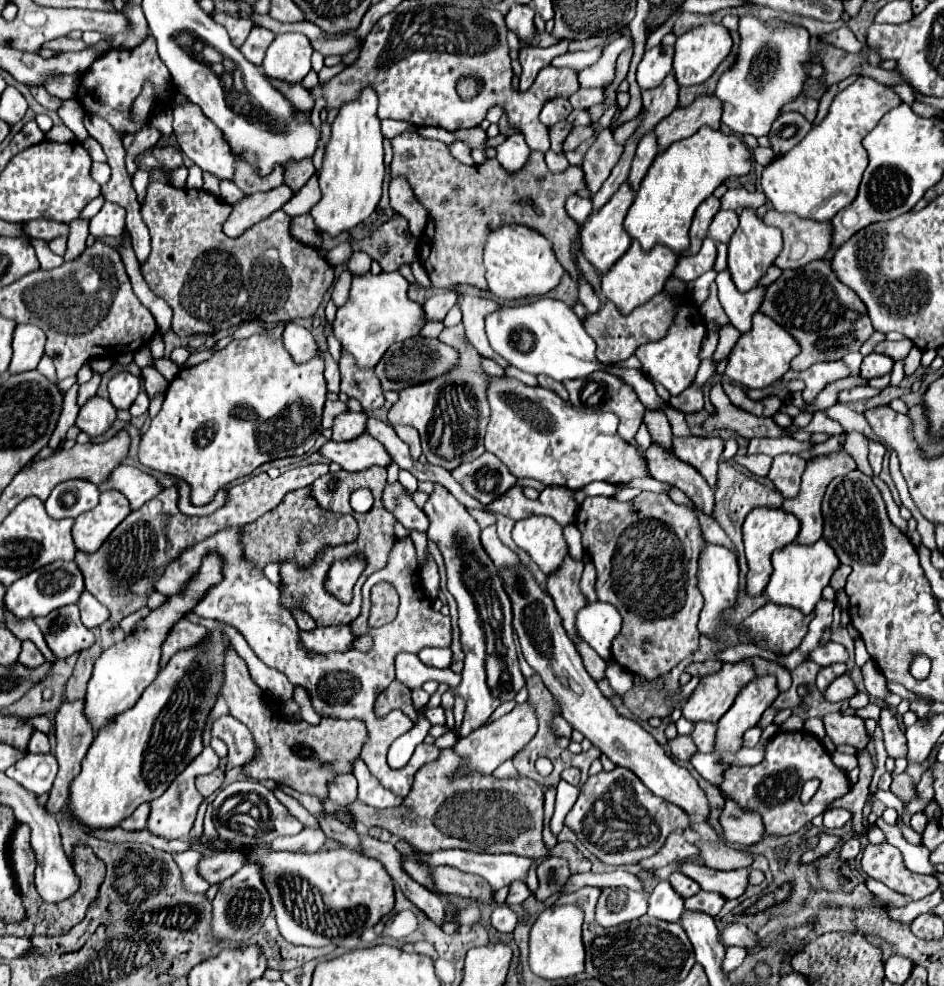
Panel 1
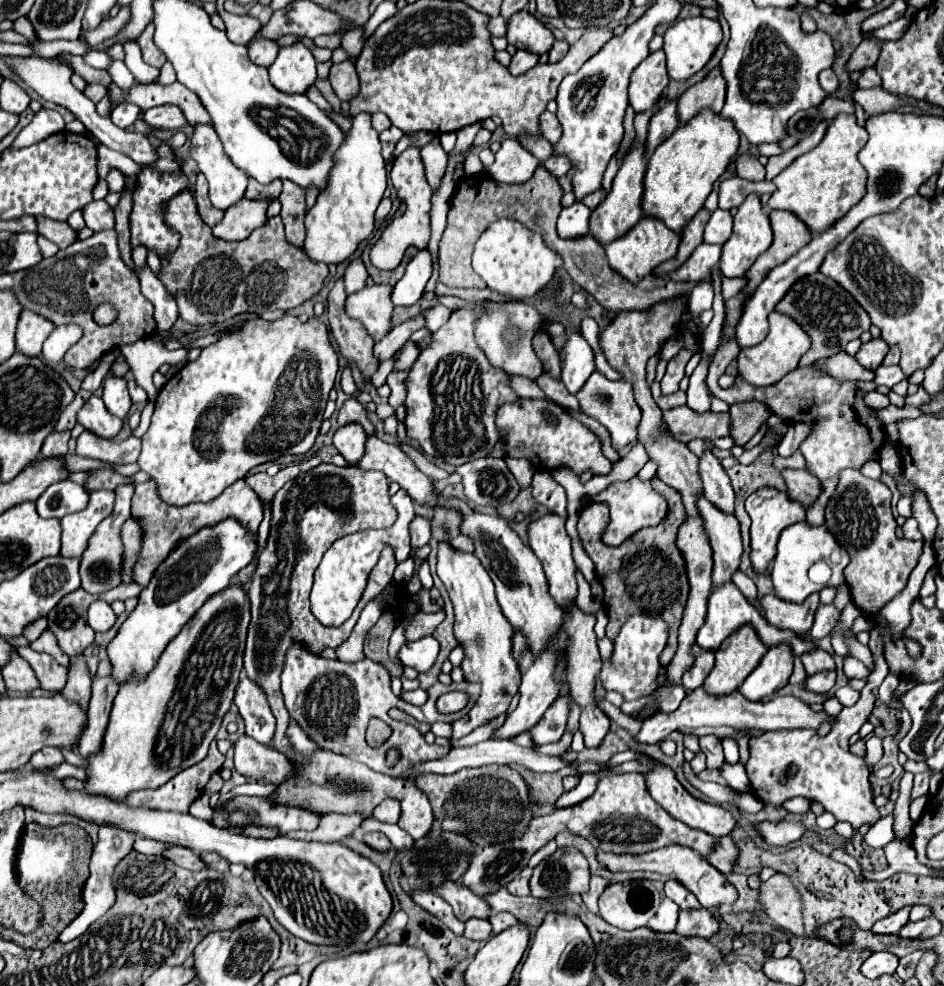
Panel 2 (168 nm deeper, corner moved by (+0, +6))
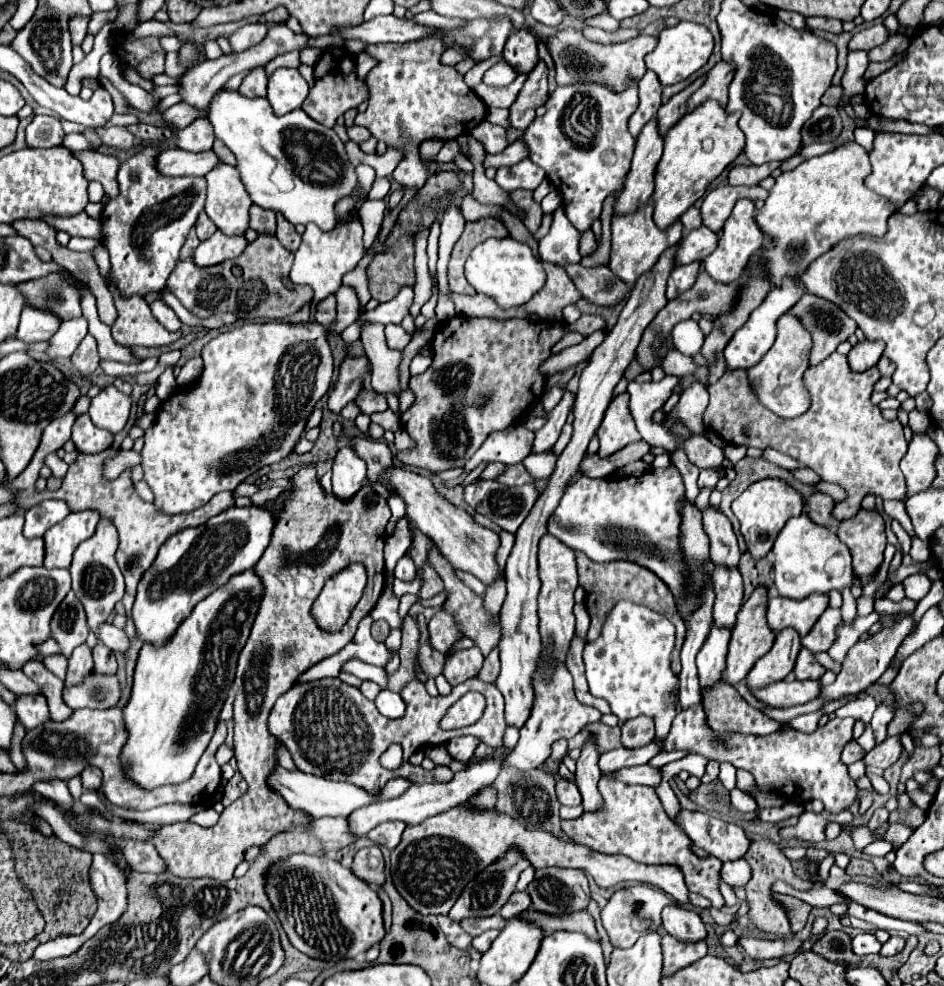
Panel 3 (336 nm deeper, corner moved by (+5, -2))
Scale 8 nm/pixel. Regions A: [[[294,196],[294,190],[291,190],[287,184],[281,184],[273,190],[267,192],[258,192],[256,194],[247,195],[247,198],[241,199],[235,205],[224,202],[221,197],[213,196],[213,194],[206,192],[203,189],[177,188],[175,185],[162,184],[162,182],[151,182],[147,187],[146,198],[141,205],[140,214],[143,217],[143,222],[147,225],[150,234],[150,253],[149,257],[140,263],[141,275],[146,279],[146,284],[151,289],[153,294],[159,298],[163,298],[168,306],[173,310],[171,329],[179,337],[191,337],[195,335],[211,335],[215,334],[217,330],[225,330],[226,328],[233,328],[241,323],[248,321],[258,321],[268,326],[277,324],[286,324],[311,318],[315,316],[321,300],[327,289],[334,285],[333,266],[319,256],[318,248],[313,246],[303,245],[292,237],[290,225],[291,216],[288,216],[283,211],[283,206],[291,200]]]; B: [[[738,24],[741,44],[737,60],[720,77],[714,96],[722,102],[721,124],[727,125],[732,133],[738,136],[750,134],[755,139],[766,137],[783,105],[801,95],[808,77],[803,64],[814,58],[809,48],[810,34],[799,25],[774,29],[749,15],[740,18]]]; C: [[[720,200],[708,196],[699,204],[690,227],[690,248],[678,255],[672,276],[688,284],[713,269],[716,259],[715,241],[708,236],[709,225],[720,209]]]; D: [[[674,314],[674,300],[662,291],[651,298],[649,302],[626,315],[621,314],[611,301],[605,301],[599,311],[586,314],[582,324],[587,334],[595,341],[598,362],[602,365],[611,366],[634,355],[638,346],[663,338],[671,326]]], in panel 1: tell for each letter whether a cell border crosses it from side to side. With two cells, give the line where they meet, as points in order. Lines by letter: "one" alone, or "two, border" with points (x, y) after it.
A: two, border (232, 205), (222, 224), (222, 231), (230, 237), (239, 235), (273, 211), (282, 209)
B: one
C: two, border (707, 236), (702, 240), (700, 247), (695, 253), (682, 255)
D: one

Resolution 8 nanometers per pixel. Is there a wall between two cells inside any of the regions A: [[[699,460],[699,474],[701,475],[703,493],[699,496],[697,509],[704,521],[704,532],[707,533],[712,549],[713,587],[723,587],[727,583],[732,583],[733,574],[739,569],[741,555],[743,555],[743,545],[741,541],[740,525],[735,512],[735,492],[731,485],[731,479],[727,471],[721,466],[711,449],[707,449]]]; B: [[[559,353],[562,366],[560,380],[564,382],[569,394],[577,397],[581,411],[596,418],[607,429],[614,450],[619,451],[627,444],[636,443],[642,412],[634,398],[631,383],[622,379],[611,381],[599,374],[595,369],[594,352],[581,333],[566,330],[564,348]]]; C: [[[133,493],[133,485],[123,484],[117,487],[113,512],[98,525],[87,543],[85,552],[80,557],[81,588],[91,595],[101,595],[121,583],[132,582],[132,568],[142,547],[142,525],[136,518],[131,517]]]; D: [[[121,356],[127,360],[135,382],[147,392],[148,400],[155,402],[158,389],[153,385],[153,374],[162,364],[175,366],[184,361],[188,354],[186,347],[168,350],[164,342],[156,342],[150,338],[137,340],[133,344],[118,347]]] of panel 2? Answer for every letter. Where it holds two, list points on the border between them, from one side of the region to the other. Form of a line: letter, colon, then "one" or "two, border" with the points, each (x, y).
A: two, border (701, 495), (717, 508), (735, 515)
B: two, border (596, 371), (575, 393), (576, 395)
C: two, border (130, 516), (122, 524), (119, 533), (123, 545), (122, 582)
D: one

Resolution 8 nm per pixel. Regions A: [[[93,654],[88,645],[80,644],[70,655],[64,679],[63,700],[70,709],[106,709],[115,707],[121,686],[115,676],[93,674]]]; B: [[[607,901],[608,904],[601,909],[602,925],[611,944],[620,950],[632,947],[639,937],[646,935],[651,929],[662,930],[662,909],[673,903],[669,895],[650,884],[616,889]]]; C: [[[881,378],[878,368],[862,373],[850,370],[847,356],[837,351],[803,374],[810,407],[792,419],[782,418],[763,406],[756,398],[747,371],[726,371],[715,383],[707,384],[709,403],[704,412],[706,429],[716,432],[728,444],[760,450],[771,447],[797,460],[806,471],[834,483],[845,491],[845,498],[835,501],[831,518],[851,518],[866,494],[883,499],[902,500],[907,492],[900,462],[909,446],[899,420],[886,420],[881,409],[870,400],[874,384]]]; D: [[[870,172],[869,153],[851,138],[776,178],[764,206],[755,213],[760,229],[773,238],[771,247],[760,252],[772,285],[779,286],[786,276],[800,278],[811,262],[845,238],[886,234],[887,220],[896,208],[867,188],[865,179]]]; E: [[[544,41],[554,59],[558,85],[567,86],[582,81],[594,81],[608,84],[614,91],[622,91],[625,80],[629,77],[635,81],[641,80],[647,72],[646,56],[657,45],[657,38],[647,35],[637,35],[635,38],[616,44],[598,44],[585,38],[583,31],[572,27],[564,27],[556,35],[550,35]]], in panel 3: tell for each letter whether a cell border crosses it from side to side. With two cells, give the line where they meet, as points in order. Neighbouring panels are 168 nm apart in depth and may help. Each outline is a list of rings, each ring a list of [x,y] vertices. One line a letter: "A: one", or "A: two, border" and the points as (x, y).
A: two, border (91, 673), (79, 684), (66, 686)
B: one
C: one
D: one
E: one

